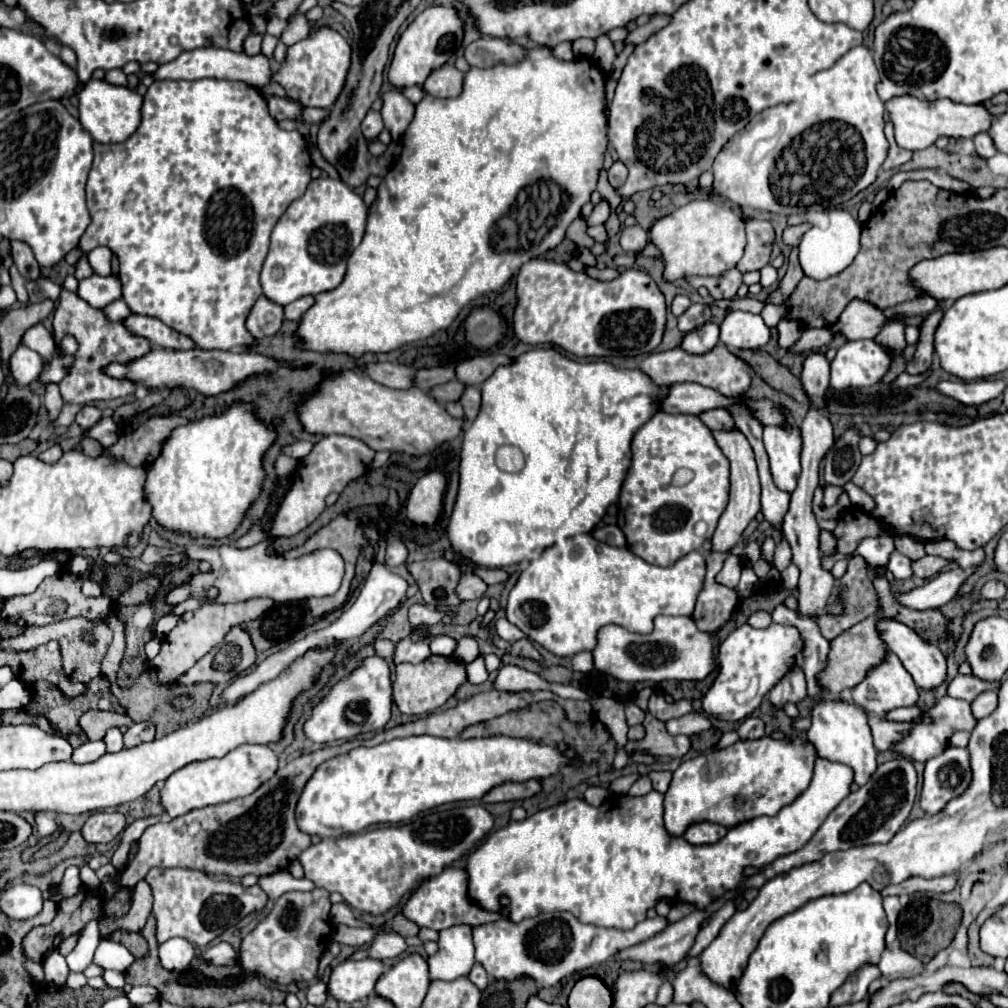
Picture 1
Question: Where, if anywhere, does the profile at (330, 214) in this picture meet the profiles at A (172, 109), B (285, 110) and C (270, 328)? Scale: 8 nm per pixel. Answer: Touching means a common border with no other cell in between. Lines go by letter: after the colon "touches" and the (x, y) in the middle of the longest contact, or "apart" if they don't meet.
A: touches (271, 233)
B: apart
C: touches (272, 300)

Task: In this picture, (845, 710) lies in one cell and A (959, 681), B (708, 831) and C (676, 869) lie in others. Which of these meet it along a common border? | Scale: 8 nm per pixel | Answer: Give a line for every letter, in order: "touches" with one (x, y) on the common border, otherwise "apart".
A: apart
B: apart
C: touches (839, 762)

